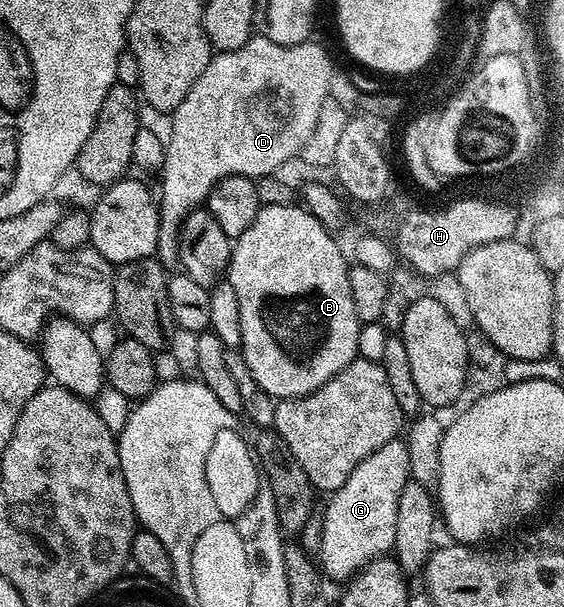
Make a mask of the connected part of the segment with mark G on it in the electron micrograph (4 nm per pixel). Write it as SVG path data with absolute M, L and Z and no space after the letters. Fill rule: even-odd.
M403 439L386 442L370 458L354 466L354 474L337 492L331 493L328 508L323 509L321 548L318 564L329 581L347 582L371 560L387 557L396 547L398 498L402 486L411 477L410 456Z

